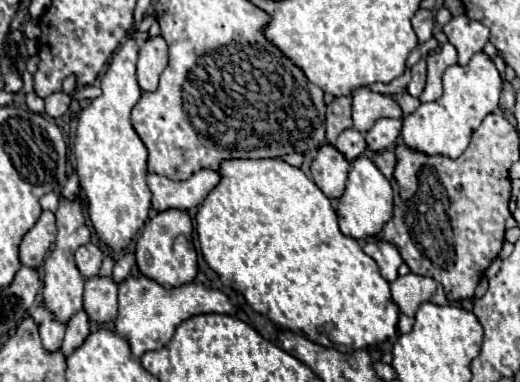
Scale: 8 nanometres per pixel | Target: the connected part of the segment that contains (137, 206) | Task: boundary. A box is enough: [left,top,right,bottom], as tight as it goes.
[75,39,151,253]

